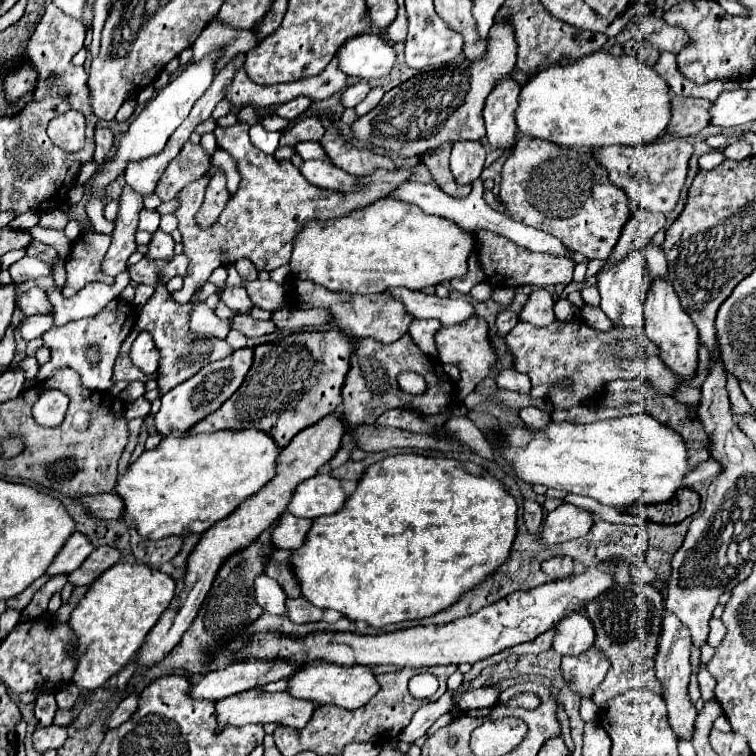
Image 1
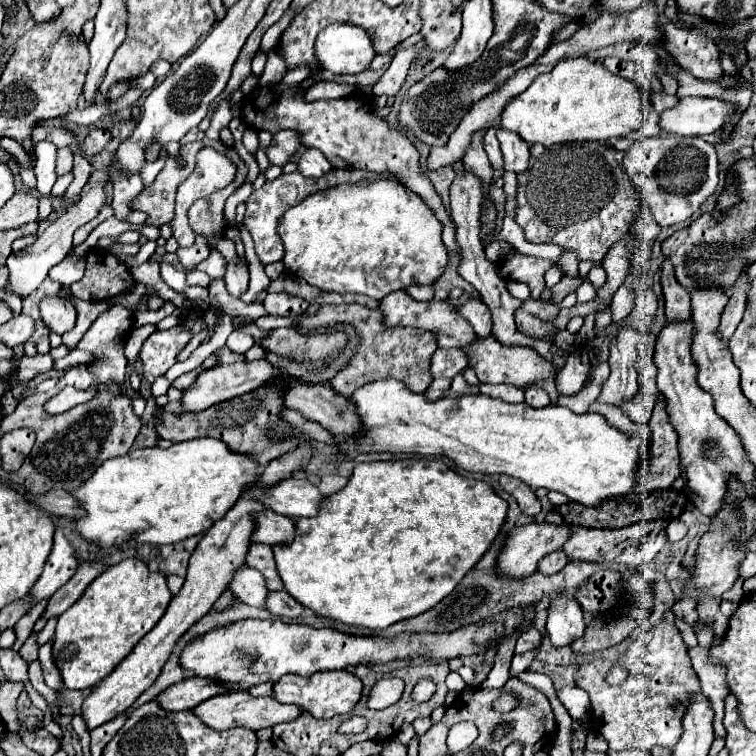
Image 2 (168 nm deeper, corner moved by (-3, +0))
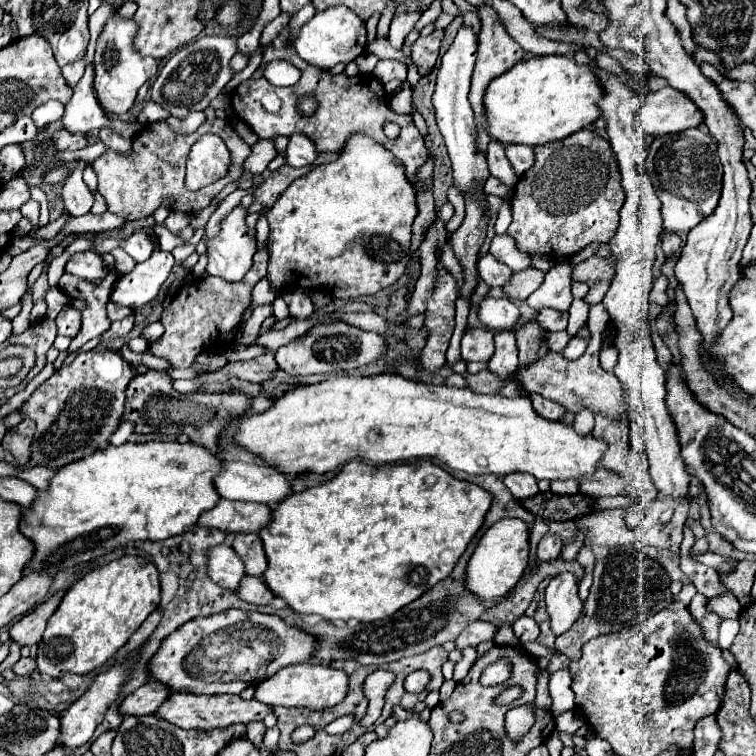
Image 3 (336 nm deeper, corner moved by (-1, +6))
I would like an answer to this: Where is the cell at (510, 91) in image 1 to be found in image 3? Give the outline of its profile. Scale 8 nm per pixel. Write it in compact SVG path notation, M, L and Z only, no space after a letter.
M513 143L513 145L505 147L505 155L517 175L523 175L533 165L533 147Z

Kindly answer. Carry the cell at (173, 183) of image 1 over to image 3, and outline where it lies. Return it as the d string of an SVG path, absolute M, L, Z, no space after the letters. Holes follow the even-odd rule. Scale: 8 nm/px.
M215 119L213 123L205 123L201 125L195 133L187 135L187 137L177 137L163 121L159 123L151 123L147 125L139 137L133 141L133 151L129 157L121 157L119 153L115 151L107 151L105 155L101 155L99 159L95 159L91 163L91 167L95 169L97 173L97 179L99 179L99 187L97 191L105 197L107 201L107 207L111 213L115 215L121 215L125 217L127 221L135 221L135 219L141 219L141 217L149 217L153 215L155 209L159 207L167 207L167 209L179 209L183 213L197 213L201 209L205 209L209 205L209 201L231 181L237 181L241 177L241 163L245 163L245 159L249 157L249 151L251 147L235 133L235 129L231 129L229 121L227 119ZM205 133L215 133L219 135L225 145L229 147L231 151L231 173L223 179L219 179L217 183L201 189L201 191L195 191L195 193L189 193L185 187L183 187L183 177L185 177L185 159L187 159L187 153L191 149L191 145Z

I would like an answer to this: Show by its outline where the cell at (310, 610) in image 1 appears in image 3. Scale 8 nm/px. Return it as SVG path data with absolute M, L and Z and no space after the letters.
M249 575L241 581L237 593L243 601L253 603L253 605L269 605L275 599L275 595L269 591L269 587L265 585L263 579L249 577Z

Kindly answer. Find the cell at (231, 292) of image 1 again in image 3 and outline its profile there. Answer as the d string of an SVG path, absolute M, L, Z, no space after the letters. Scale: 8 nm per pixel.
M235 207L223 221L217 237L207 241L209 265L207 273L225 281L241 281L253 265L255 239L249 237L245 225L247 209Z

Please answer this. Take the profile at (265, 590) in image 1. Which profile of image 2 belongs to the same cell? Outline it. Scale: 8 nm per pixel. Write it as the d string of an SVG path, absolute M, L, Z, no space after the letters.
M241 565L235 573L233 579L229 583L231 593L247 605L253 607L263 607L265 605L265 597L267 597L267 587L263 581L263 575L257 569L251 569L247 565Z

